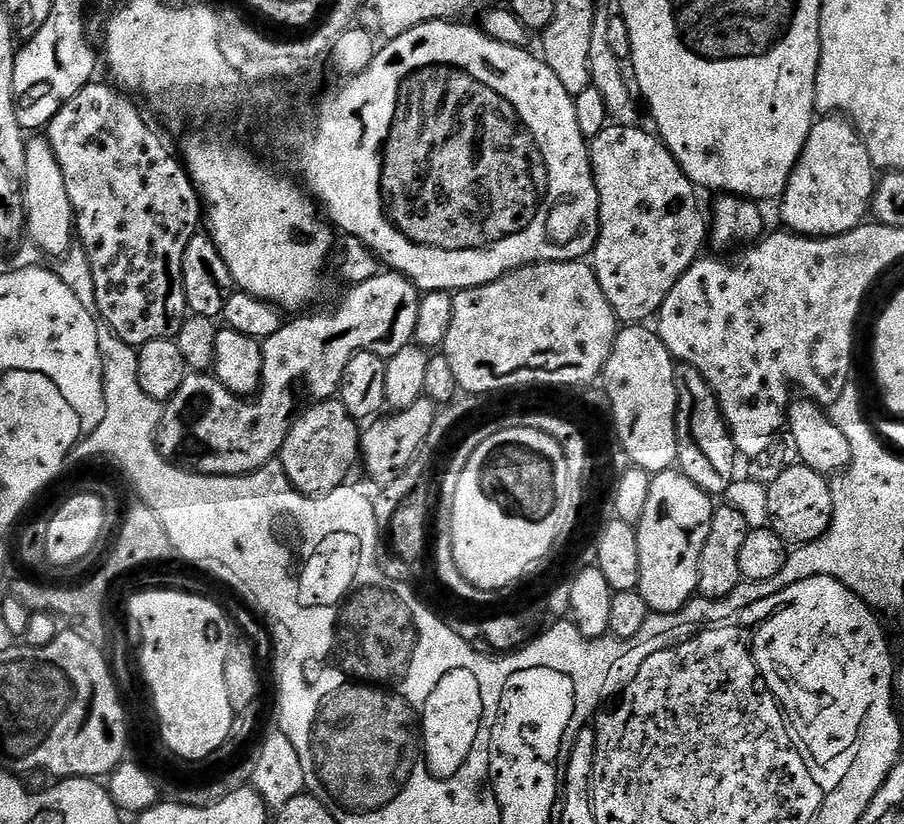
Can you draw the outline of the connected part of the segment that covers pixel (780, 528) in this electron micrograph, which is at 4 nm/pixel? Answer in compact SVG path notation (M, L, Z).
M793 463L793 468L784 468L772 484L767 485L770 498L768 527L773 528L789 546L809 544L821 540L828 532L832 521L832 485L829 477L810 470L805 464Z

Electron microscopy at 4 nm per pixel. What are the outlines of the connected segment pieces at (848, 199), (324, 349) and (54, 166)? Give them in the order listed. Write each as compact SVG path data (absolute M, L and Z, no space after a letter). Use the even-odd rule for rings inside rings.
M828 114L817 119L807 135L806 146L788 179L780 204L783 227L798 236L837 236L849 232L865 223L878 183L877 169L872 167L872 159L865 144L850 120L839 114Z
M384 270L381 271L379 276L370 278L370 282L351 285L347 291L348 293L345 294L344 301L333 312L320 312L317 316L308 316L312 314L297 315L295 318L285 322L278 330L278 334L274 334L269 340L263 341L264 365L262 366L262 378L260 379L261 386L259 392L255 393L254 398L236 396L226 386L222 386L222 382L216 379L215 375L188 375L182 382L182 386L178 386L178 394L174 394L174 398L170 398L163 405L160 413L160 425L156 428L156 446L160 449L162 455L164 455L164 459L173 461L185 469L195 470L197 473L205 476L245 476L248 472L258 470L263 464L269 464L270 461L279 457L280 448L284 445L286 434L290 430L293 420L300 415L303 409L307 408L309 404L319 404L321 400L333 399L339 393L344 371L355 352L373 352L387 358L398 354L398 350L402 350L406 345L413 343L414 326L418 324L418 306L420 305L422 295L420 289L415 284L410 283L399 272Z
M36 134L26 143L26 170L24 171L24 205L28 218L27 239L33 240L48 256L64 256L74 248L74 229L76 216L70 206L70 194L66 194L66 178L62 178L62 166L58 166L58 158L54 156L54 150L50 142L43 135Z

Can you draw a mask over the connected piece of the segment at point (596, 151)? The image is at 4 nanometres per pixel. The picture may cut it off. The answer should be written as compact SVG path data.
M615 124L604 128L602 134L598 134L590 141L592 177L600 199L600 236L596 239L596 246L590 253L590 263L602 286L602 294L606 294L617 321L624 326L640 326L648 322L648 319L651 321L659 313L662 302L666 302L666 298L670 294L670 290L674 290L678 278L682 278L682 274L686 274L686 270L695 260L701 259L702 253L705 251L705 249L703 250L704 244L706 248L706 216L705 213L704 216L700 213L700 204L696 201L696 195L698 195L696 185L680 168L678 161L672 157L672 151L664 145L659 135L653 134L651 131L648 133L644 128L631 128L628 124Z

